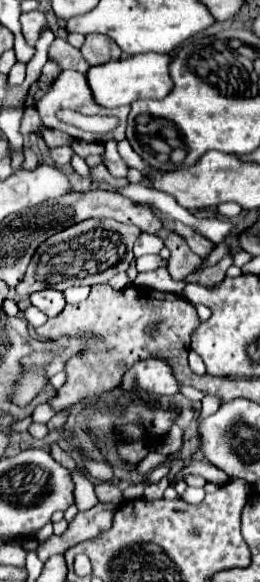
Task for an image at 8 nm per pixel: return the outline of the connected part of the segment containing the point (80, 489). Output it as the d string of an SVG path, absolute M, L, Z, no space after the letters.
M74 472L72 478L76 482L76 492L74 492L76 494L76 506L78 506L78 510L88 510L90 506L94 506L94 502L98 502L98 498L94 494L94 484L78 472Z

